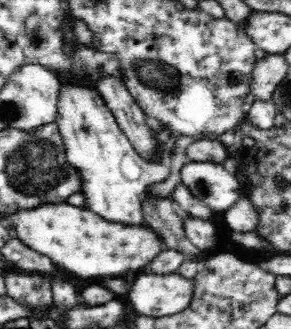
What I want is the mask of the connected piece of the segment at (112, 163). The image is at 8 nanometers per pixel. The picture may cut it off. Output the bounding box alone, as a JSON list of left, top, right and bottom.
[55,81,169,224]

